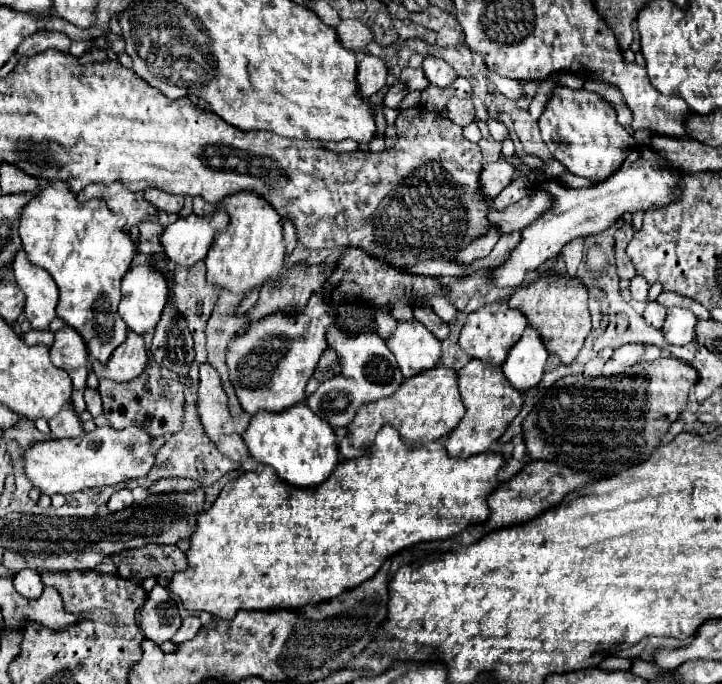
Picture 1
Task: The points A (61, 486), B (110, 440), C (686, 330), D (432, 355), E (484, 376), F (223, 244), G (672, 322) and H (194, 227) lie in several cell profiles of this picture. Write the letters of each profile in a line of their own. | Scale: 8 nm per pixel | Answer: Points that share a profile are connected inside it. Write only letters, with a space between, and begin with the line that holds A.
A B
C G
D
E
F
H

